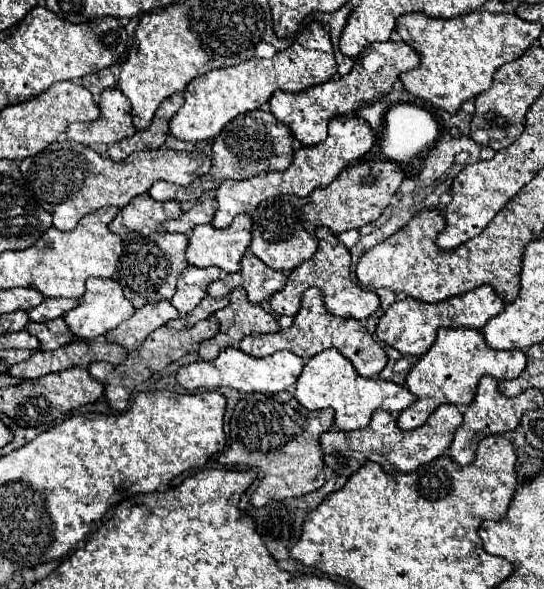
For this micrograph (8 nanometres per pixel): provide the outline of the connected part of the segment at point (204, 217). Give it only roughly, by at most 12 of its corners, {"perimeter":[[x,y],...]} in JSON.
{"perimeter":[[214,198],[200,200],[176,220],[166,220],[166,232],[188,234],[194,226],[210,224]]}

